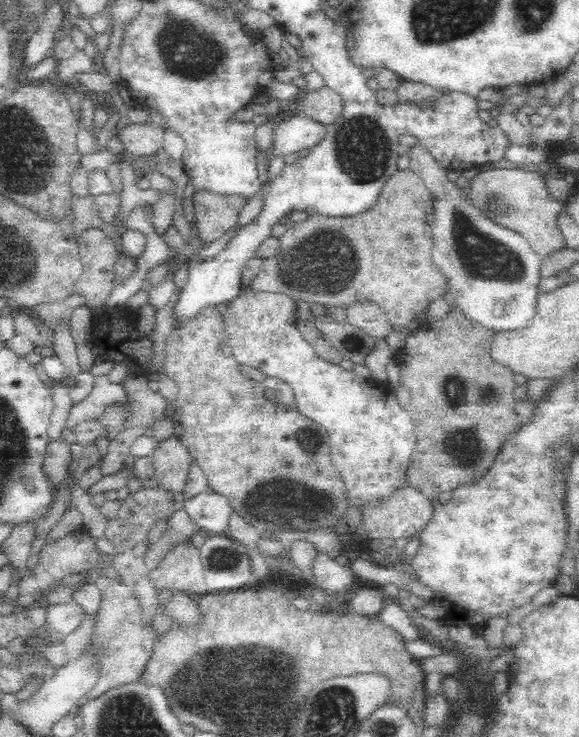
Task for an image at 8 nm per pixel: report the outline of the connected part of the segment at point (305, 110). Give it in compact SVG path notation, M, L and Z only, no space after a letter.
M331 88L303 93L299 100L299 113L324 126L337 122L343 114L344 99Z

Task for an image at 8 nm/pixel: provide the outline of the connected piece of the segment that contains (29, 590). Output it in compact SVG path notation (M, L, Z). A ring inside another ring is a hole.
M66 536L59 539L58 542L46 544L40 551L40 564L36 568L36 572L32 572L29 576L25 576L18 584L18 594L16 594L16 605L13 607L20 610L23 607L35 603L36 587L44 587L48 591L55 583L61 582L69 573L82 572L85 579L91 579L96 573L104 557L99 556L91 550L95 538L84 536L80 540Z

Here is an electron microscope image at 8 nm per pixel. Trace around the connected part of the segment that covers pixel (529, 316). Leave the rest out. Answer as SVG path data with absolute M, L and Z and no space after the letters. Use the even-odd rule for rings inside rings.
M416 144L407 148L402 147L400 151L403 149L408 153L409 169L424 179L435 198L435 205L431 208L435 213L435 219L431 222L434 239L431 253L433 263L447 280L445 292L450 305L462 312L469 320L500 332L517 331L529 326L538 312L543 257L532 249L530 241L524 235L492 222L471 201L468 201L455 183L447 179L445 170L435 164L435 160L423 146Z

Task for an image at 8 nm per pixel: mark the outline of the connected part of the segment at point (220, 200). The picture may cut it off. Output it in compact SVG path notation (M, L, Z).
M202 192L191 199L199 234L205 244L218 240L236 226L238 214L246 202L246 199L239 196L213 196L209 192Z

